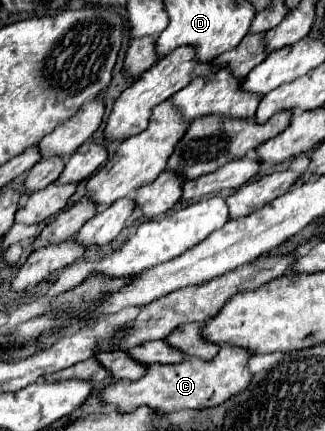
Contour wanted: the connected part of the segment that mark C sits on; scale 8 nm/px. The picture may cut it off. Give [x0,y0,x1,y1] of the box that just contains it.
[100,346,252,414]

